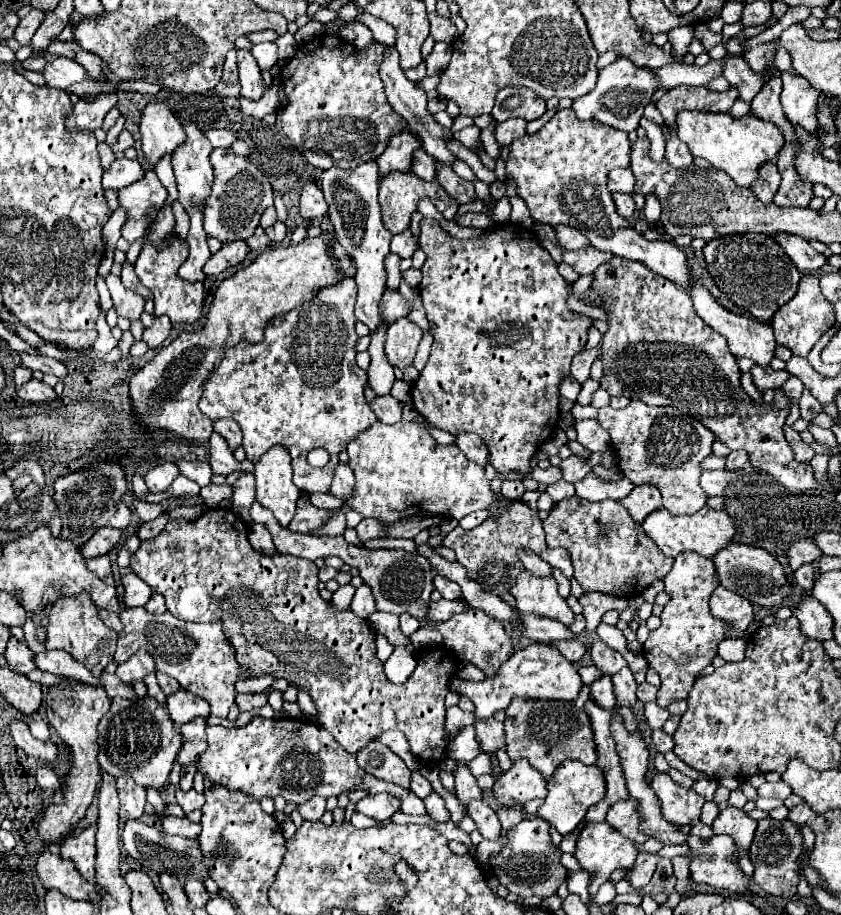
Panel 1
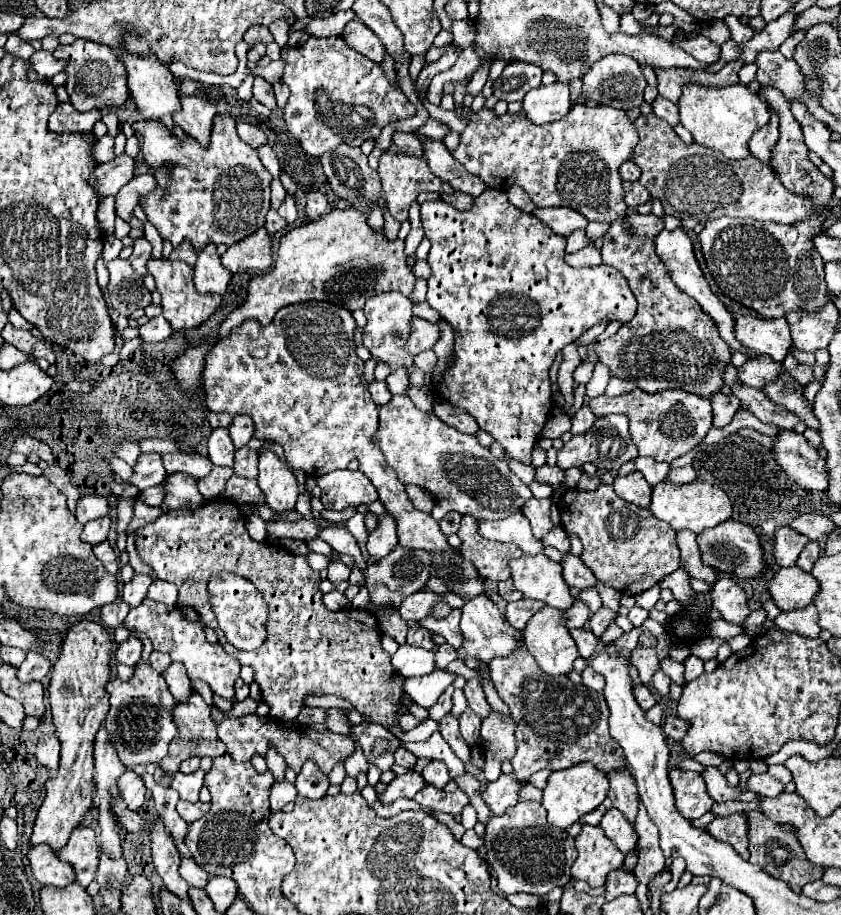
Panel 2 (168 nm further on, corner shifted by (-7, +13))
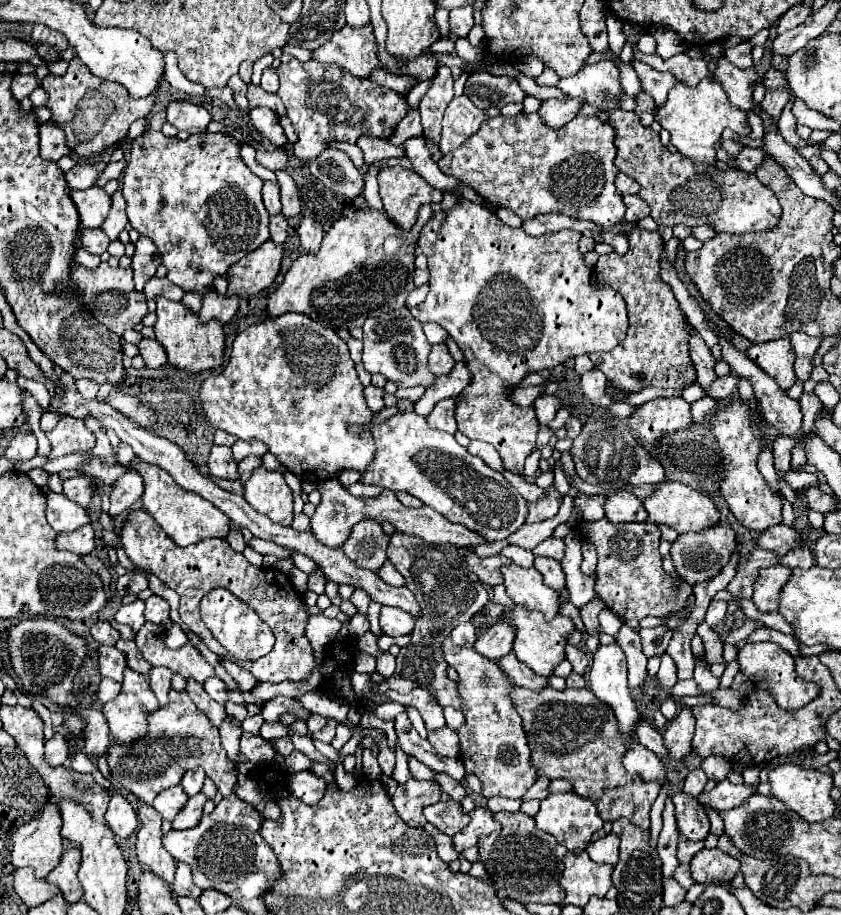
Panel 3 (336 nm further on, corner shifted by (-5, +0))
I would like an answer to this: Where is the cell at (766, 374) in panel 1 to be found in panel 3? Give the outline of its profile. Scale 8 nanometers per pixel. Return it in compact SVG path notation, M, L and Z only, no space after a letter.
M728 376L728 378L718 378L706 392L708 396L716 398L716 400L730 400L736 396L738 390L738 378L736 376Z

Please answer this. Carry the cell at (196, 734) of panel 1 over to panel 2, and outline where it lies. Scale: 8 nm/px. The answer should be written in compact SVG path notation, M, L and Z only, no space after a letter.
M192 691L192 699L188 699L188 703L176 703L176 711L172 711L172 721L176 723L178 727L178 735L176 739L172 739L170 743L170 749L168 749L168 755L158 763L158 767L164 771L164 775L168 777L174 777L180 769L180 763L188 757L220 757L226 753L226 747L224 743L220 743L218 735L216 735L216 727L218 723L212 719L212 713L210 713L210 705L202 699L202 695L198 691Z

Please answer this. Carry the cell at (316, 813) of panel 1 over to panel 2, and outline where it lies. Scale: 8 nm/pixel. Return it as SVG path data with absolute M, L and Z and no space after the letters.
M304 763L300 773L296 775L296 789L302 797L306 799L320 799L326 795L328 789L328 777L314 765L314 763Z

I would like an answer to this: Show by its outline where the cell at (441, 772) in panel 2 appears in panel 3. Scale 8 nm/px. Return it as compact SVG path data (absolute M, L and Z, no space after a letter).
M410 758L408 764L410 764L410 772L412 772L414 778L418 778L418 780L436 780L436 772L432 768L428 768L426 764L422 764L420 760Z

